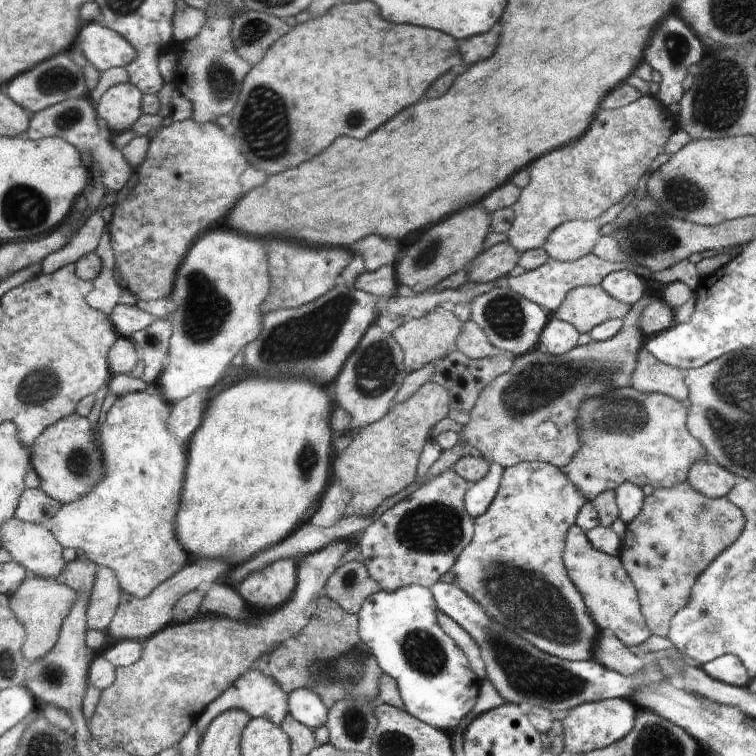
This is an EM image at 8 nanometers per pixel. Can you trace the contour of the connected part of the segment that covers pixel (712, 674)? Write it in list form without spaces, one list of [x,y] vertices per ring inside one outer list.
[[[736,654],[719,656],[706,664],[699,665],[710,678],[735,687],[746,687],[751,678],[742,660]]]

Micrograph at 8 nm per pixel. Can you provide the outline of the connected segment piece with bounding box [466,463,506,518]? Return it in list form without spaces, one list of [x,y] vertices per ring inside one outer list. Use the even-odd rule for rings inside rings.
[[[498,463],[491,464],[491,470],[482,480],[471,483],[466,491],[466,507],[474,518],[482,516],[495,500],[506,469]]]

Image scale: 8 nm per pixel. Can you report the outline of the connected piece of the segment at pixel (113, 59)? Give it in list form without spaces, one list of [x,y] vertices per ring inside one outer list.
[[[87,23],[77,44],[100,73],[127,67],[140,58],[140,52],[127,37],[100,23]]]

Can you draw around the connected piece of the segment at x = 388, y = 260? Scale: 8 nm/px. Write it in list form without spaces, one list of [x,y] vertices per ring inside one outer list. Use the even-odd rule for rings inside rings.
[[[368,236],[368,240],[360,240],[360,244],[352,244],[352,252],[362,254],[368,271],[378,270],[381,266],[392,264],[398,258],[398,248],[392,238]]]

